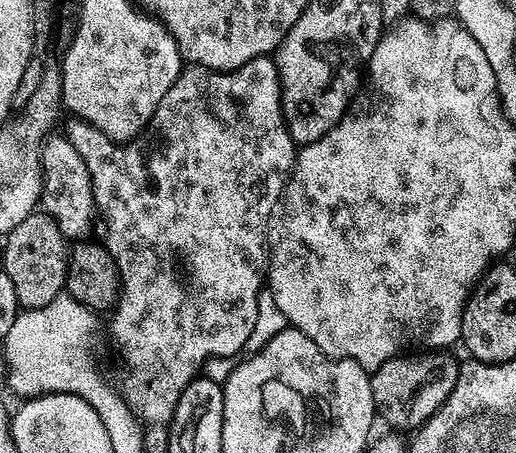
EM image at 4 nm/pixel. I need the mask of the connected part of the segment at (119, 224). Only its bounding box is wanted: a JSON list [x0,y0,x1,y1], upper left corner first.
[66,56,298,424]

